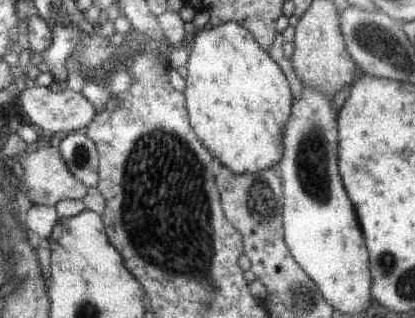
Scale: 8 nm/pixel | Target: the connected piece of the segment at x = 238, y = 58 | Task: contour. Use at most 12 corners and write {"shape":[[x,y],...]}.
{"shape":[[237,23],[197,29],[182,94],[237,175],[279,165],[293,105]]}

